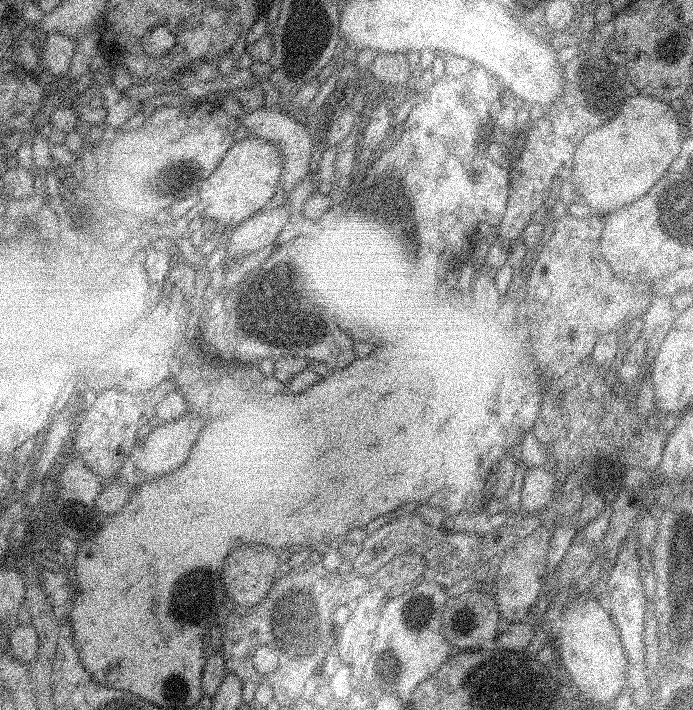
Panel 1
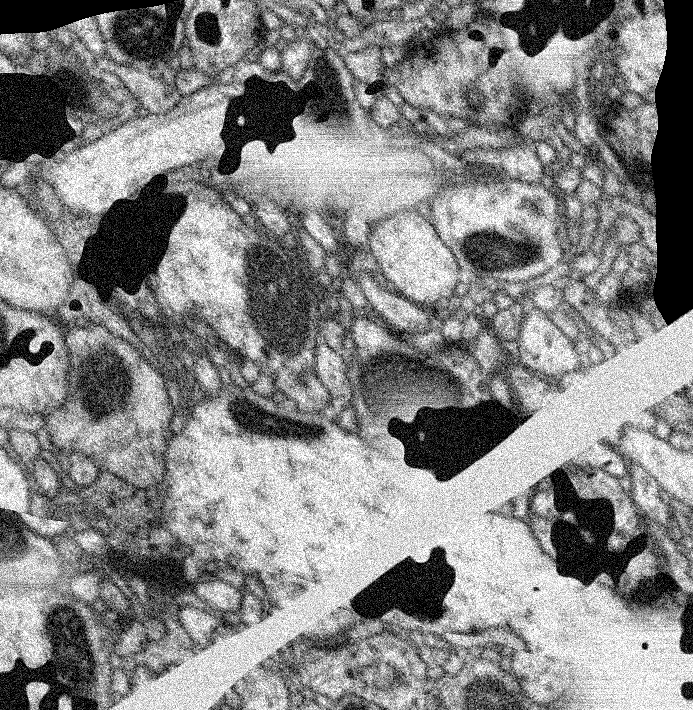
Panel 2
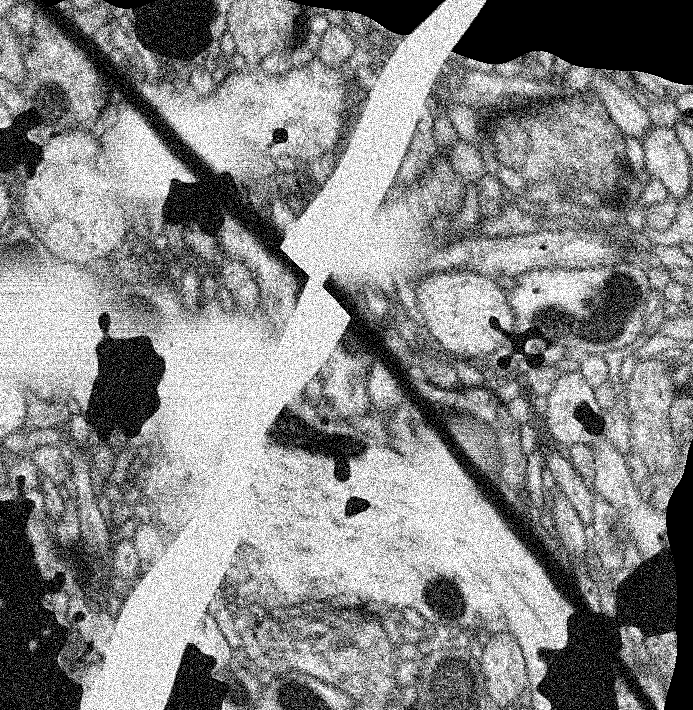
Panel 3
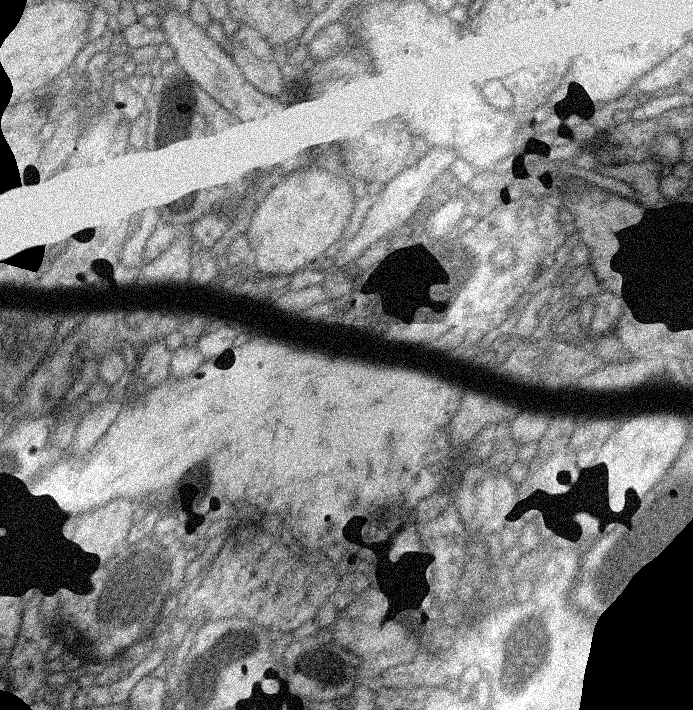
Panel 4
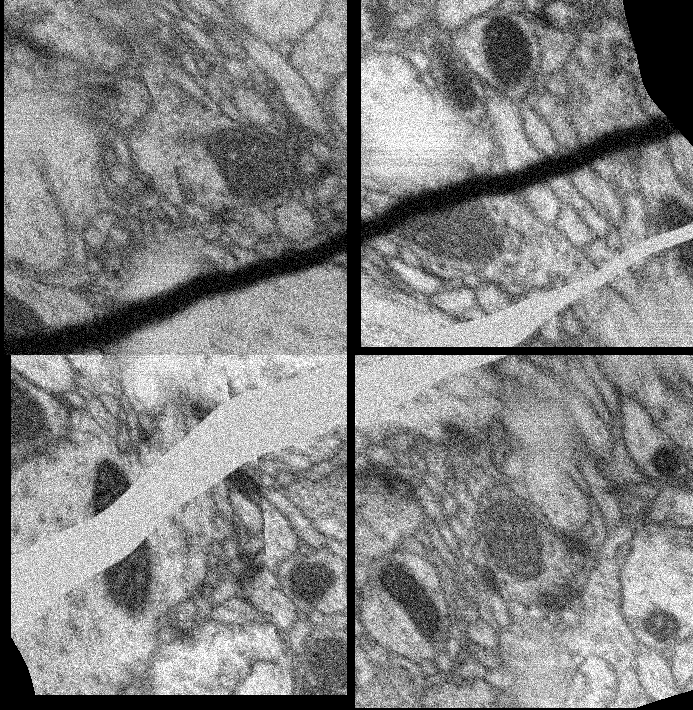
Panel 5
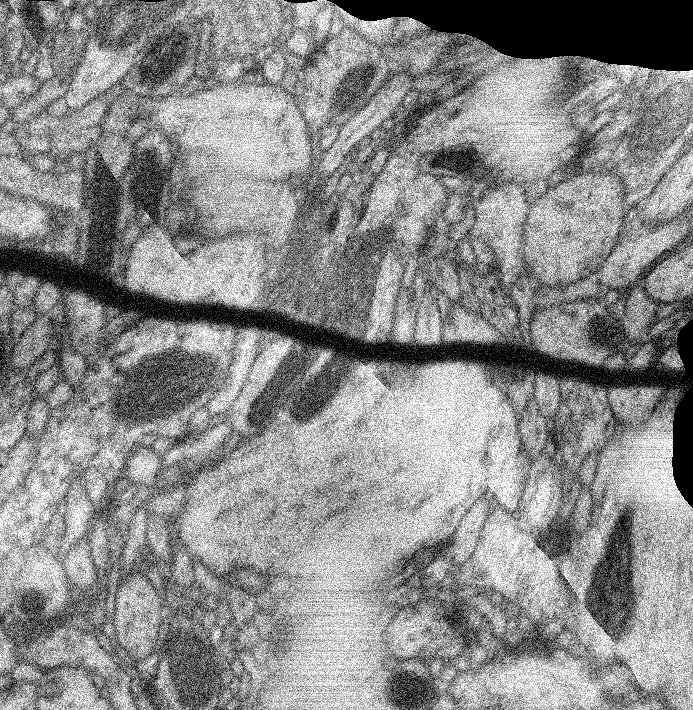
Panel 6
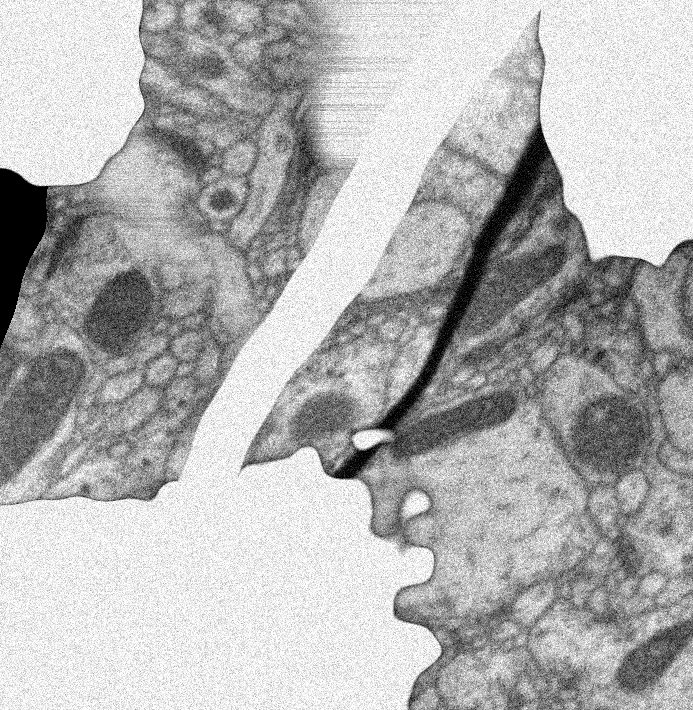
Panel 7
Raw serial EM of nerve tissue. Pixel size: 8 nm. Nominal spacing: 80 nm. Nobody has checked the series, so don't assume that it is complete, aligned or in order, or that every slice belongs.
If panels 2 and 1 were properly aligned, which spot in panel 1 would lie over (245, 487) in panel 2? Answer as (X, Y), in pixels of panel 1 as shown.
(474, 395)

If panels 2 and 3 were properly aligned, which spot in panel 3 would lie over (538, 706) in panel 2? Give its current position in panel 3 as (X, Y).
(492, 706)

